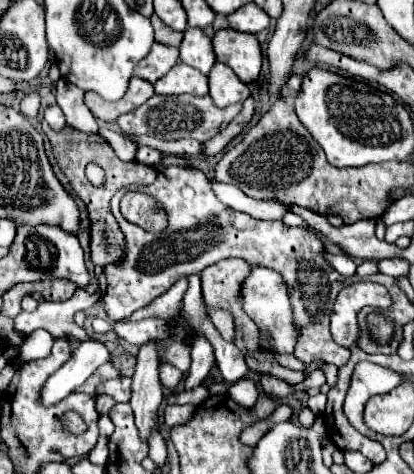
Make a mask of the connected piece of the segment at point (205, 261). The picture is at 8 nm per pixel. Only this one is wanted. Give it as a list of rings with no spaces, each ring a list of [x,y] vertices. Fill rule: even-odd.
[[[170,165],[158,173],[152,185],[136,187],[136,191],[152,195],[160,203],[168,215],[168,227],[154,239],[152,233],[126,223],[122,217],[120,199],[126,191],[118,191],[112,197],[112,213],[126,239],[122,259],[104,267],[108,287],[102,297],[102,305],[114,323],[132,315],[136,309],[146,307],[152,299],[166,293],[178,279],[200,273],[216,261],[240,257],[250,265],[270,267],[284,277],[292,301],[294,321],[300,329],[294,349],[296,359],[306,365],[316,359],[334,363],[336,367],[348,363],[350,351],[332,341],[330,315],[342,285],[352,281],[344,279],[328,261],[324,261],[324,243],[318,235],[308,229],[288,227],[284,221],[258,221],[246,213],[226,207],[214,195],[206,173],[198,167]]]

